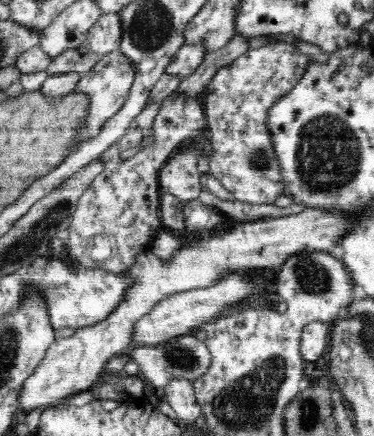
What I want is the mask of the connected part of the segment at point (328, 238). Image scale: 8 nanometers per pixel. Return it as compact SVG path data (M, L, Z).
M306 207L298 214L234 223L213 236L191 239L166 263L160 261L152 250L150 253L141 253L138 261L122 272L130 275L132 284L126 290L118 308L110 313L106 320L76 329L70 337L58 337L50 345L41 363L19 390L16 416L23 419L25 414L35 408L45 410L60 405L68 396L90 390L112 357L132 352L134 323L166 296L186 290L208 288L228 273L245 273L257 268L279 268L290 256L308 254L310 251L327 252L342 262L340 240L348 234L348 230L352 230L352 226L354 217L344 211L340 213L338 209Z

